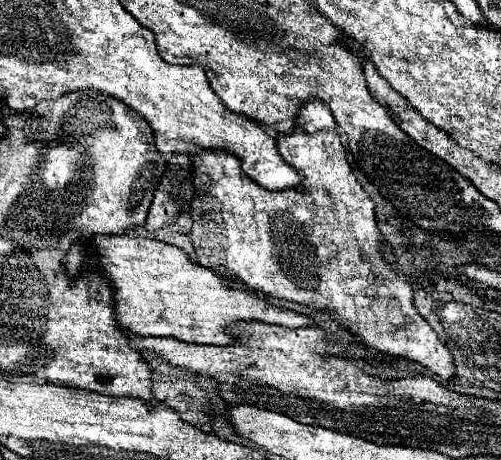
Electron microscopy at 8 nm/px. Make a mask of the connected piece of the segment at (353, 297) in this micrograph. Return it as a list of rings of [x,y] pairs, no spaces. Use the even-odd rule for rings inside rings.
[[[312,100],[302,106],[294,132],[278,136],[278,152],[306,176],[302,188],[282,192],[260,188],[242,172],[240,160],[224,150],[198,150],[192,156],[196,194],[190,212],[194,220],[190,238],[196,250],[196,262],[222,276],[236,276],[250,290],[262,290],[266,296],[280,296],[326,310],[350,332],[360,336],[374,352],[404,356],[420,362],[440,378],[450,380],[454,376],[452,354],[438,340],[432,326],[418,314],[410,276],[398,268],[392,244],[386,242],[378,230],[374,202],[354,178],[332,112],[322,100]]]

